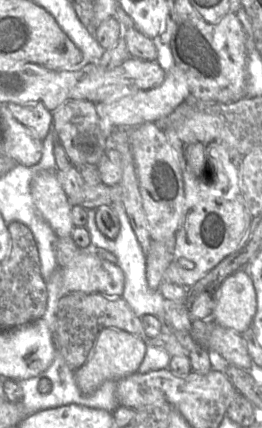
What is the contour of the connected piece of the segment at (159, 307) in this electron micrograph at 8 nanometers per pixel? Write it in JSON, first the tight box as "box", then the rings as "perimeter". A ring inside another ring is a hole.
{"box":[86,202,165,332],"perimeter":[[[113,202],[111,207],[117,214],[120,221],[120,233],[117,238],[113,240],[108,239],[99,231],[95,219],[96,209],[87,210],[88,217],[86,229],[90,235],[91,246],[103,248],[113,253],[117,257],[117,265],[122,269],[125,276],[122,298],[128,303],[130,308],[139,318],[147,314],[156,316],[162,322],[162,332],[164,332],[163,322],[165,313],[165,298],[158,289],[152,289],[148,285],[146,277],[147,256],[143,252],[142,247],[136,237],[123,203]]]}

